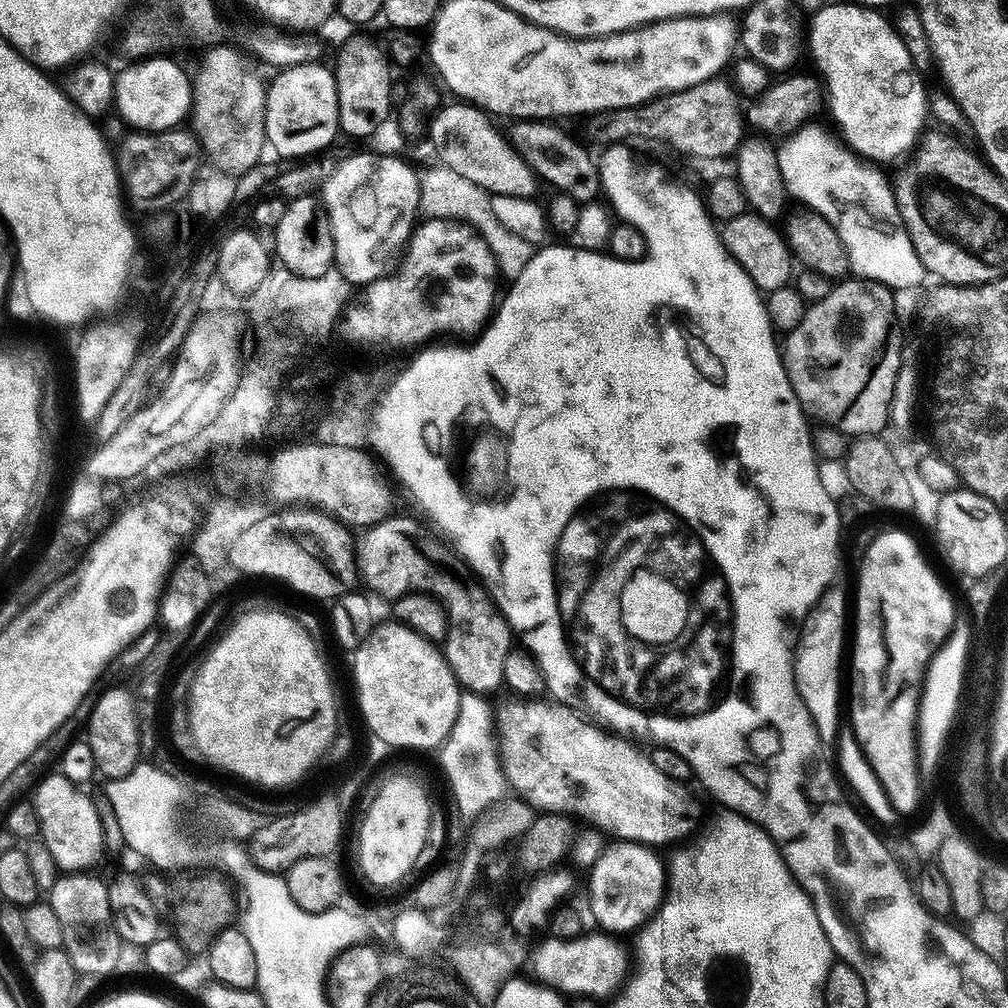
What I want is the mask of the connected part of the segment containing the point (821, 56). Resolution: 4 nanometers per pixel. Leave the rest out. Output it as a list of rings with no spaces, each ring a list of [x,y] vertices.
[[[863,3],[828,4],[812,16],[812,26],[807,31],[806,48],[812,51],[815,71],[826,89],[826,108],[832,111],[840,123],[839,131],[844,142],[857,156],[869,162],[892,160],[895,156],[904,158],[916,147],[925,131],[924,119],[929,119],[928,93],[924,88],[922,73],[915,68],[910,53],[893,27],[893,21],[883,11],[865,8]]]

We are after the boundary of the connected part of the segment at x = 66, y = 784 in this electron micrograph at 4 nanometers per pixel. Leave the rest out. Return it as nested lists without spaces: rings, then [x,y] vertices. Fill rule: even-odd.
[[[48,774],[35,785],[34,803],[37,818],[40,820],[39,839],[44,840],[46,847],[53,854],[54,862],[61,873],[87,872],[95,869],[95,864],[106,856],[102,822],[92,805],[91,795],[83,787],[77,786],[61,774]]]

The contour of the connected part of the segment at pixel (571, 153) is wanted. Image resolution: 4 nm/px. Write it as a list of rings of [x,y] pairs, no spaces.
[[[516,120],[506,135],[532,171],[541,181],[556,187],[557,193],[568,196],[580,206],[593,203],[601,195],[600,169],[594,156],[591,156],[578,141],[567,136],[557,125],[543,120]]]

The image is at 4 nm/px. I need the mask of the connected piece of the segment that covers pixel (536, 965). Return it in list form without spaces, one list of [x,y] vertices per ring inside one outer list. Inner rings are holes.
[[[600,930],[593,933],[593,936],[578,935],[573,940],[560,940],[549,935],[548,940],[533,950],[532,957],[527,957],[526,964],[532,967],[531,979],[572,998],[611,997],[629,975],[630,958],[624,954],[624,948],[616,941],[619,939],[615,935]]]

